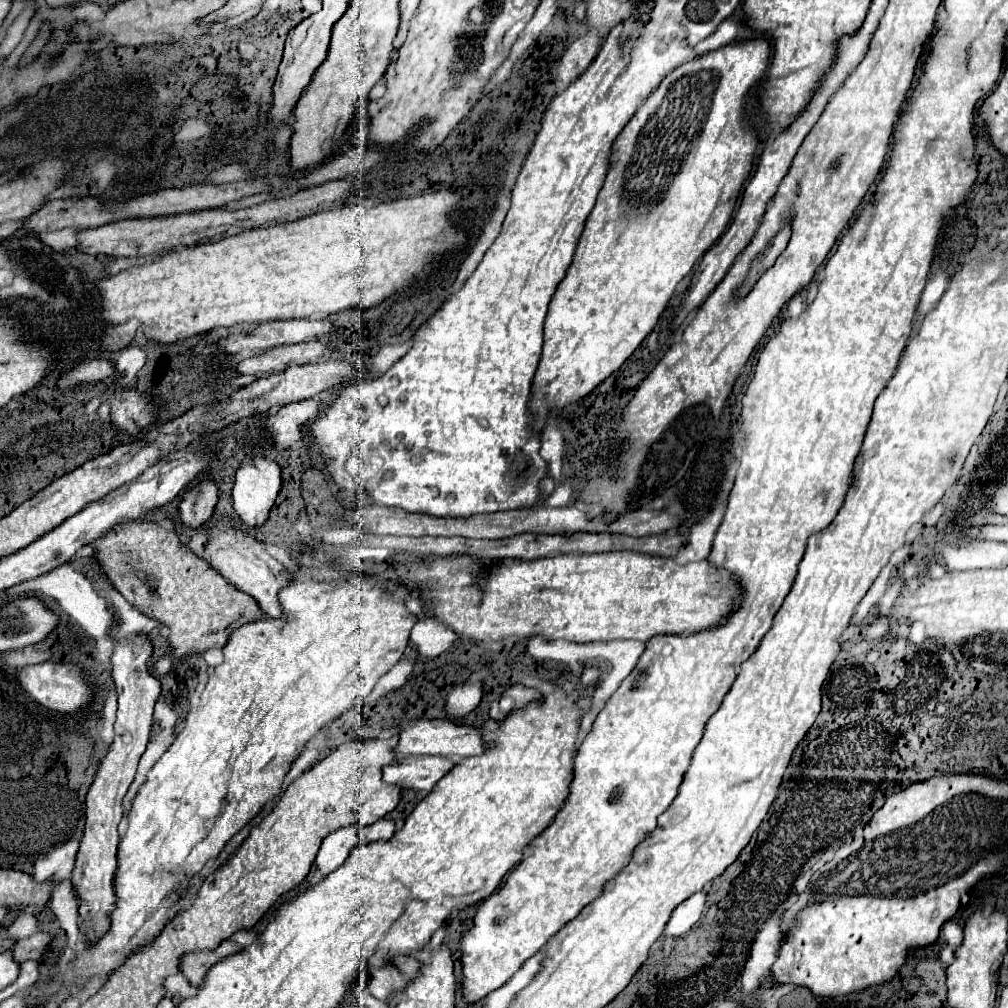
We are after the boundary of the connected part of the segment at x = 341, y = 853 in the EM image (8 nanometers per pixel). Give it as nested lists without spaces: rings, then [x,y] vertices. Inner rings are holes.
[[[344,827],[334,831],[330,837],[326,837],[322,841],[322,847],[318,851],[316,857],[316,865],[322,871],[322,875],[326,877],[328,873],[332,873],[334,869],[338,869],[350,855],[350,845],[346,847],[346,839],[344,839]]]

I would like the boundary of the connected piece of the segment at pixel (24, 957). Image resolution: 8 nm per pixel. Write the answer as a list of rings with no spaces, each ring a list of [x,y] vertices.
[[[36,933],[32,937],[26,937],[26,939],[20,939],[14,947],[12,947],[12,953],[14,953],[14,959],[16,961],[28,961],[28,959],[40,959],[48,945],[52,941],[52,935],[50,933]]]

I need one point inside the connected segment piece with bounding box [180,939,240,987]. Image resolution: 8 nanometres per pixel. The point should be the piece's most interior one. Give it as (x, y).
(194, 965)

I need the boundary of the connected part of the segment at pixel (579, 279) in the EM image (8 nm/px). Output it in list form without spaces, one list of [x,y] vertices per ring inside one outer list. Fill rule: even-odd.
[[[746,39],[746,41],[736,41],[736,43],[728,43],[724,47],[718,47],[716,51],[710,51],[698,59],[692,59],[680,67],[676,67],[670,75],[664,77],[664,81],[660,83],[660,87],[644,101],[644,105],[636,111],[636,115],[630,119],[630,123],[624,127],[624,131],[620,133],[614,151],[612,151],[612,159],[610,159],[610,169],[606,173],[604,185],[596,197],[596,203],[590,211],[590,217],[586,219],[584,231],[578,239],[576,245],[576,253],[572,257],[572,263],[566,271],[566,277],[558,283],[558,289],[550,301],[548,307],[548,315],[546,315],[546,325],[544,325],[544,351],[542,351],[542,359],[534,377],[534,399],[530,403],[530,407],[534,409],[534,413],[538,415],[534,427],[538,431],[542,431],[544,423],[546,423],[546,413],[550,407],[562,409],[568,403],[578,401],[580,397],[588,395],[598,383],[602,383],[606,377],[610,377],[614,371],[618,371],[622,367],[622,363],[638,349],[638,345],[650,335],[650,331],[654,329],[654,325],[658,323],[660,315],[666,309],[666,303],[672,299],[680,279],[692,271],[692,267],[696,265],[696,261],[718,241],[718,237],[724,233],[728,221],[732,219],[732,211],[734,205],[738,201],[742,183],[748,179],[750,169],[752,169],[752,159],[754,159],[754,151],[758,145],[758,135],[756,129],[752,127],[752,123],[748,123],[748,111],[746,111],[746,101],[752,95],[754,87],[764,79],[766,71],[770,65],[770,41],[768,39]],[[542,397],[546,397],[546,405],[542,403]]]

